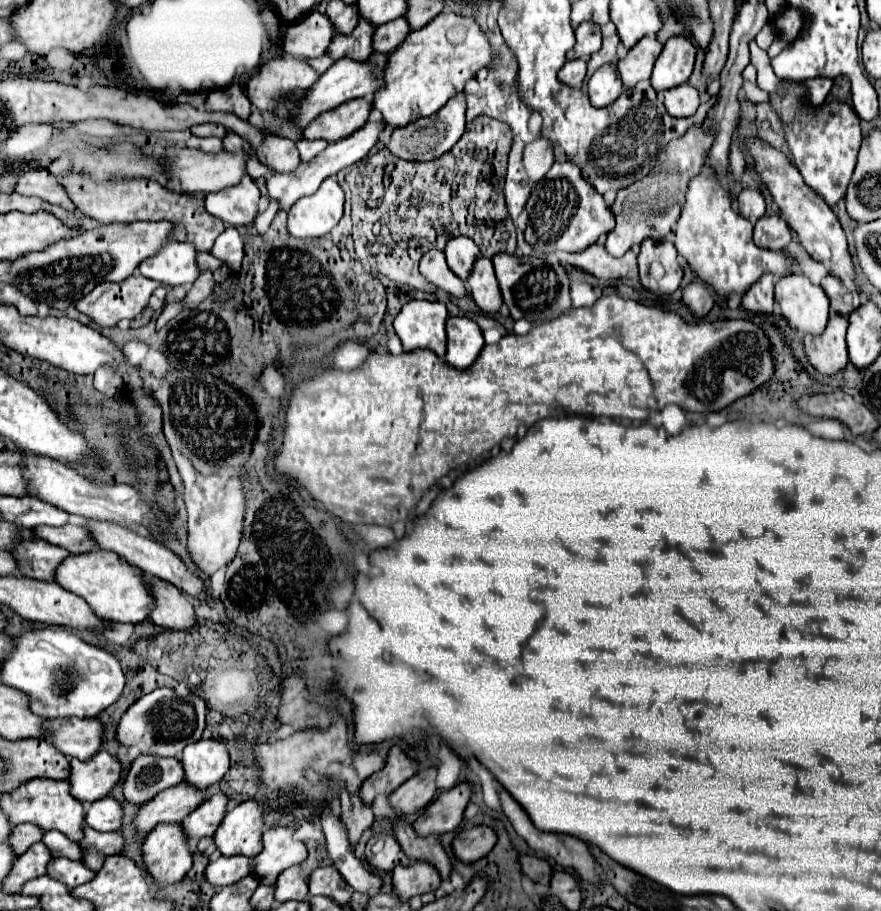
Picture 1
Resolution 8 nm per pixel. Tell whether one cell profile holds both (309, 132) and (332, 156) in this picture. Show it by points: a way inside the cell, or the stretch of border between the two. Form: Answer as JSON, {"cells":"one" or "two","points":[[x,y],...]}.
{"cells":"two","points":[[329,143],[338,142],[338,140],[350,136],[350,134],[362,128],[367,122]]}

